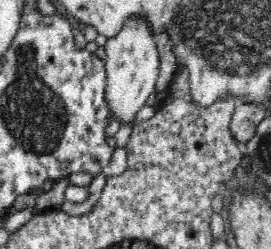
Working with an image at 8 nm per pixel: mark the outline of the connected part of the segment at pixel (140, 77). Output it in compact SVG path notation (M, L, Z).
M131 16L125 20L121 31L115 37L107 38L104 45L107 57L105 57L106 89L105 100L111 110L111 119L121 121L121 126L133 121L136 113L146 105L149 95L155 91L155 83L159 75L159 53L155 44L155 34L151 32L151 24L143 16Z

